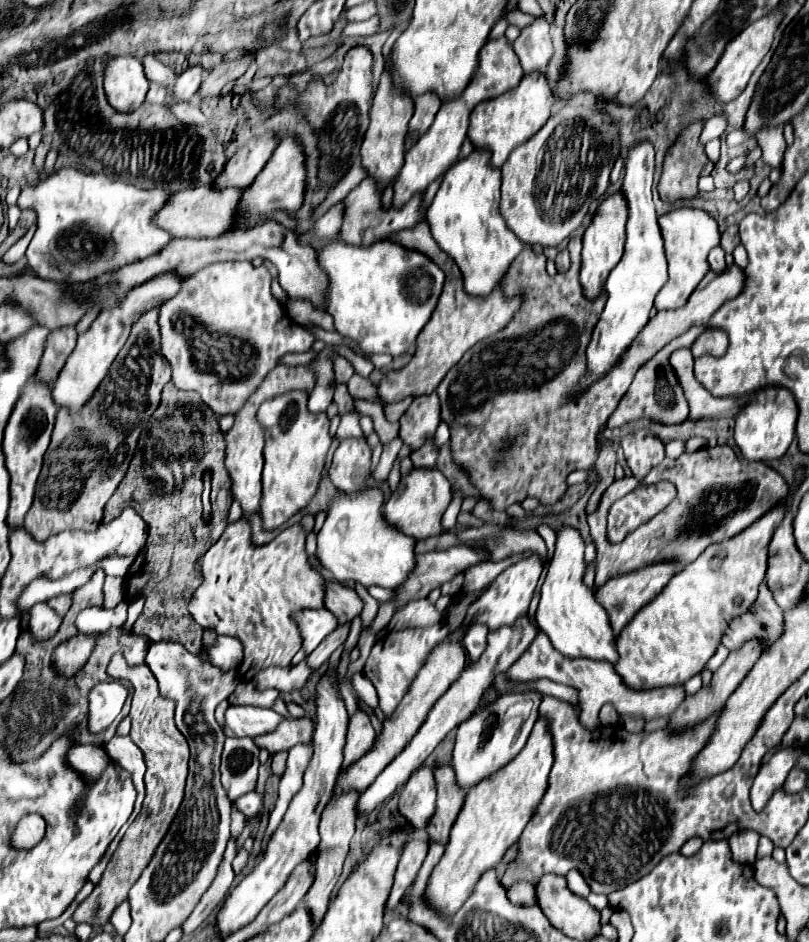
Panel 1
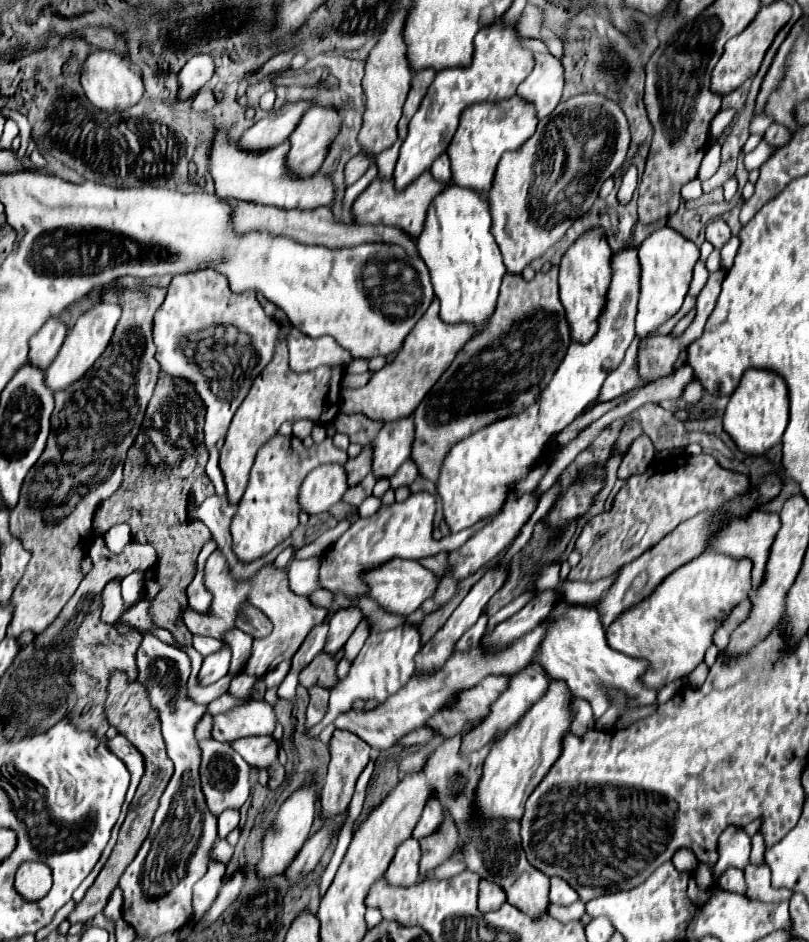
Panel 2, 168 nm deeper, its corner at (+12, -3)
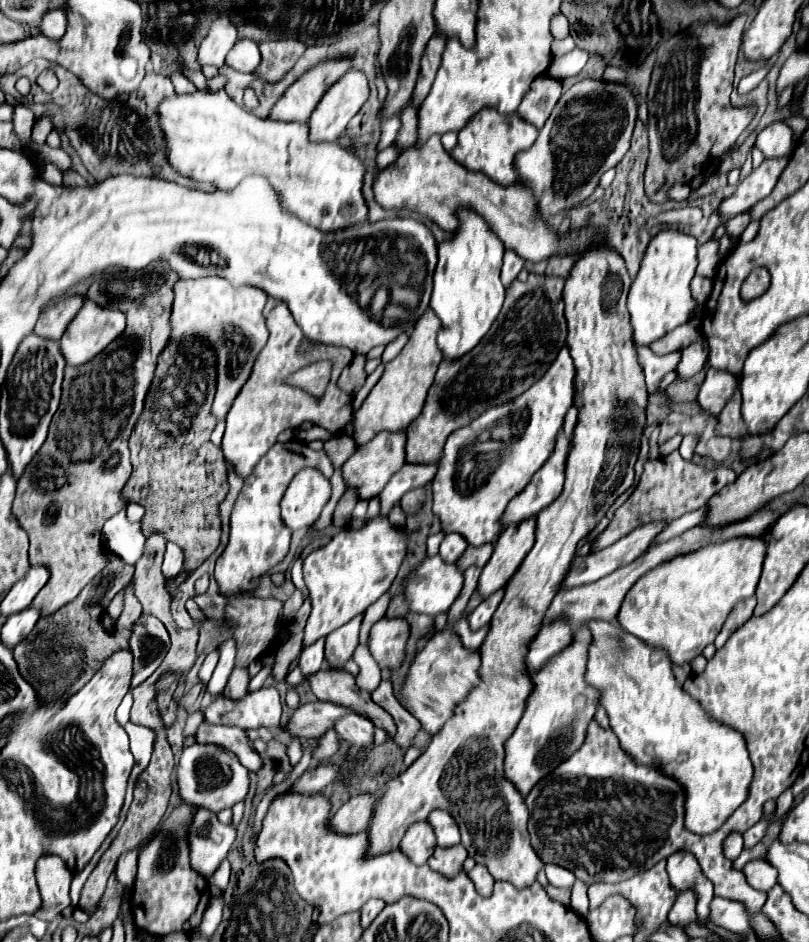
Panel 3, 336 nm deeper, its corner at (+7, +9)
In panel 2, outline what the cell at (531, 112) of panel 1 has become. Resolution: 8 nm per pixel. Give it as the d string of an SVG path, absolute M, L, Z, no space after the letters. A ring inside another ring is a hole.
M513 97L513 101L501 101L499 105L473 105L471 109L465 109L455 141L451 141L447 149L447 155L451 157L451 181L459 187L487 193L501 155L505 151L517 151L535 133L535 127L535 113L517 97Z

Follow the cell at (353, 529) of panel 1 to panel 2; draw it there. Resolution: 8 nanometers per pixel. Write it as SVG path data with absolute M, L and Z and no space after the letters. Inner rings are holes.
M395 559L383 565L383 569L375 569L375 573L367 577L367 585L371 585L371 599L375 599L379 607L383 607L387 613L407 617L435 595L439 579L429 569L425 569L419 561Z

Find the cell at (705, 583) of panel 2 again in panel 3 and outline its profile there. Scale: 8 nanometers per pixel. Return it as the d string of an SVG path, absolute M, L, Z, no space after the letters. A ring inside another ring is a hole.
M740 537L662 563L632 585L618 611L618 623L646 645L666 649L672 663L690 663L708 643L714 643L732 607L754 595L764 555L764 539Z

